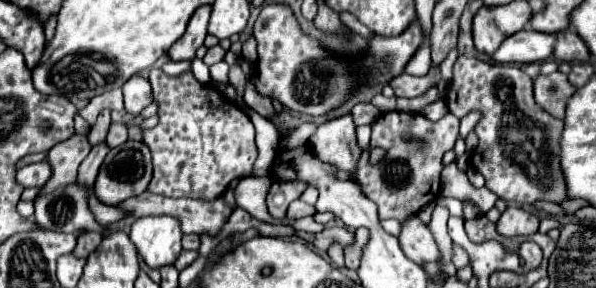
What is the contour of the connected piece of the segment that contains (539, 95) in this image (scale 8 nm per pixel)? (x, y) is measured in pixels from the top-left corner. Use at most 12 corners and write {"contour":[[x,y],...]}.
{"contour":[[564,73],[534,79],[536,103],[564,119],[576,87]]}

